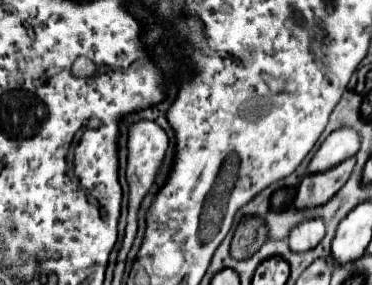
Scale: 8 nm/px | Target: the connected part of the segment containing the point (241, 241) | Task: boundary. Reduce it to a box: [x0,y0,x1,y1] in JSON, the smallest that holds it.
[231,216,267,260]

